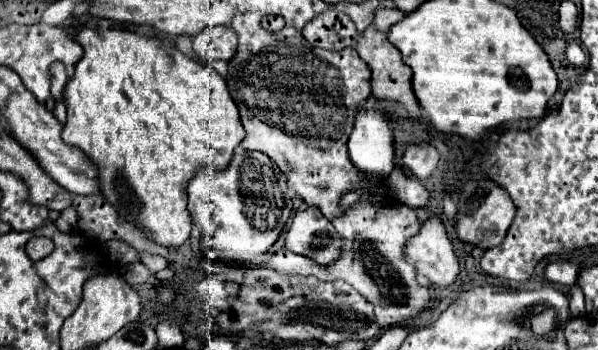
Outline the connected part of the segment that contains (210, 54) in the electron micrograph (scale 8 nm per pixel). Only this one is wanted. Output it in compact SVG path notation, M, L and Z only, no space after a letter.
M208 27L194 37L194 51L202 59L230 61L236 55L238 37L230 27Z

